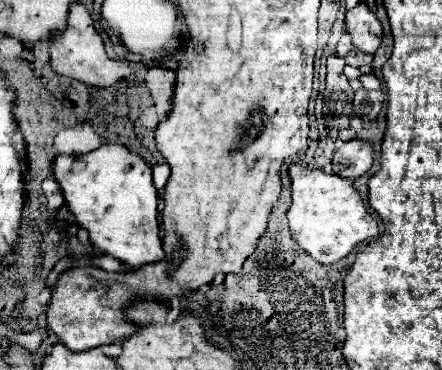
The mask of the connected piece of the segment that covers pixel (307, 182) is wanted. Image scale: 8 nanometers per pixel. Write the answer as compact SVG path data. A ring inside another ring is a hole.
M290 166L292 178L292 208L288 210L288 224L292 238L320 264L332 264L360 242L378 238L378 222L372 218L354 184L338 174L326 174L320 168Z

